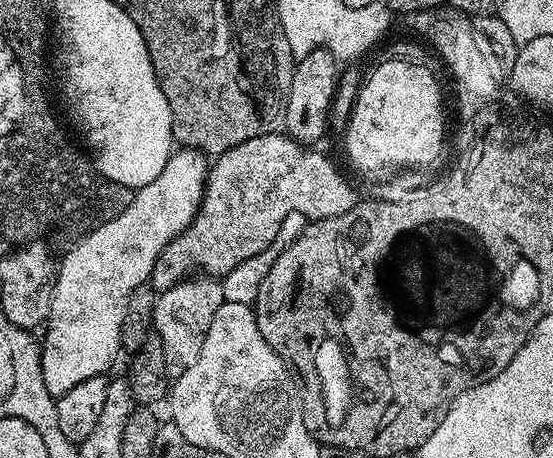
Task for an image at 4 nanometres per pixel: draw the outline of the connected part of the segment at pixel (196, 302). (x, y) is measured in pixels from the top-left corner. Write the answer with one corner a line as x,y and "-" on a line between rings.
192,275
176,280
171,288
156,296
153,333
161,339
168,378
180,377
190,365
197,363
209,323
213,323
213,315
224,303
220,282
210,275

